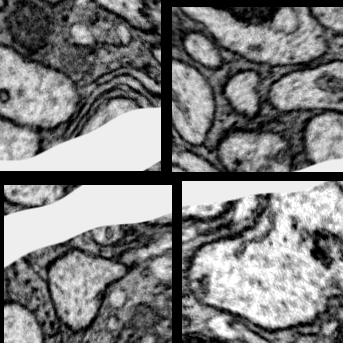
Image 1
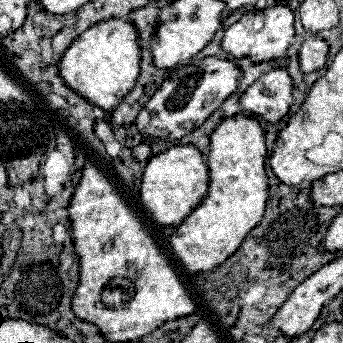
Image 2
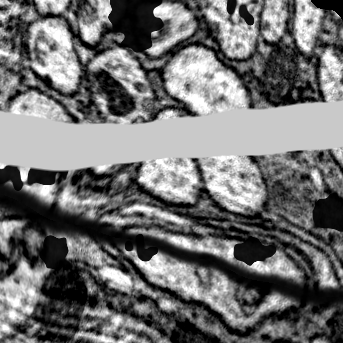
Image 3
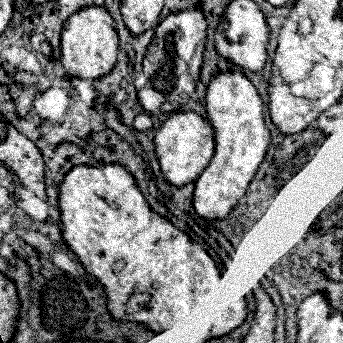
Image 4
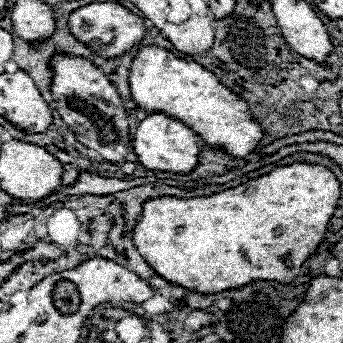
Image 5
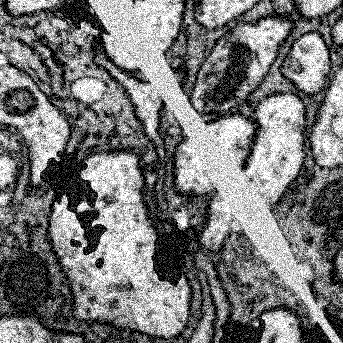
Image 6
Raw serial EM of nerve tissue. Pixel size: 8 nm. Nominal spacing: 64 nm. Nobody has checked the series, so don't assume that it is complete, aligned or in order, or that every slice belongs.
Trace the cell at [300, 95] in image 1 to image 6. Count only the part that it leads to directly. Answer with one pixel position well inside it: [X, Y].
[279, 150]

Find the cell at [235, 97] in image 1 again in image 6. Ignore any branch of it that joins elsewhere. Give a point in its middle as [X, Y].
[306, 67]

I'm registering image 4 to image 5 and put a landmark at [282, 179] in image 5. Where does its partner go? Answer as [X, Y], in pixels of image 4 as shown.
[198, 253]

